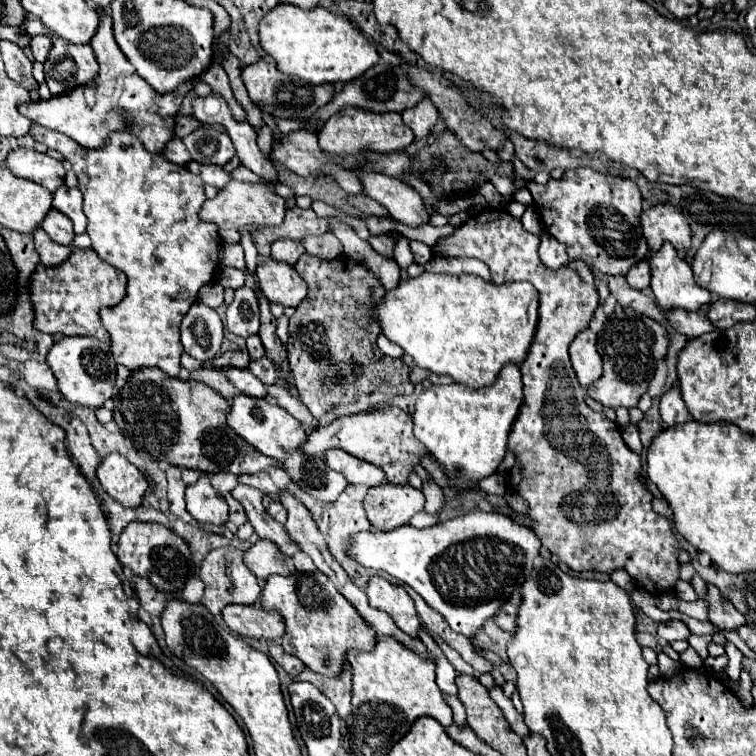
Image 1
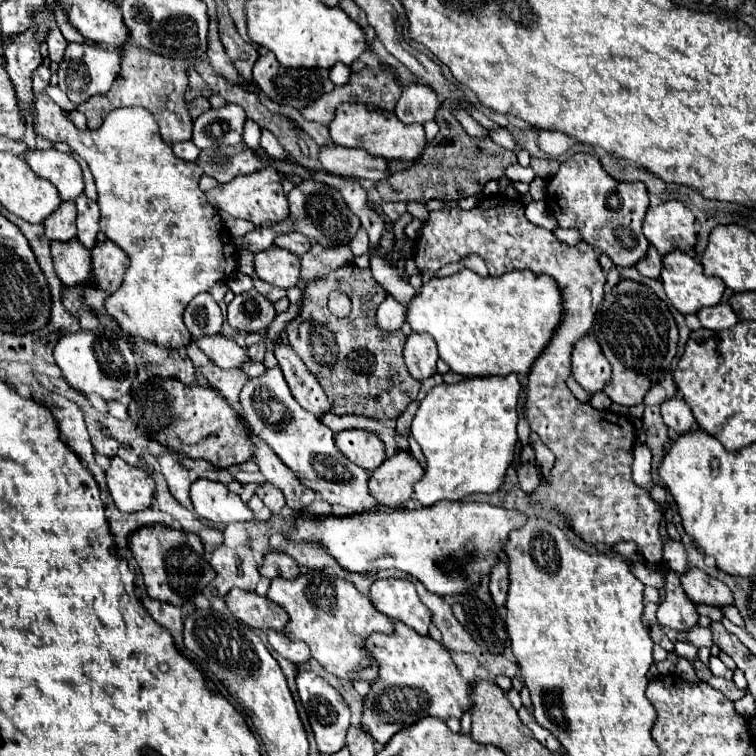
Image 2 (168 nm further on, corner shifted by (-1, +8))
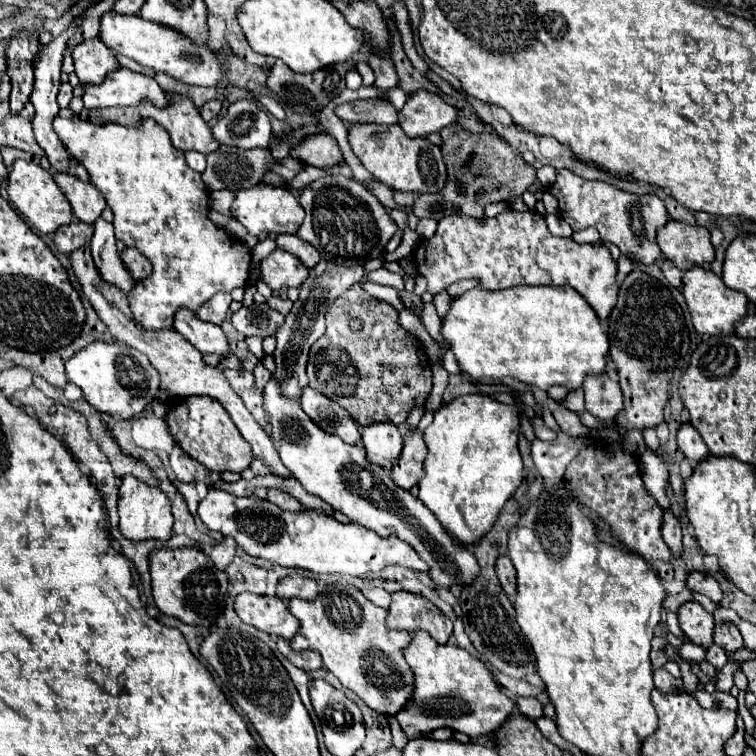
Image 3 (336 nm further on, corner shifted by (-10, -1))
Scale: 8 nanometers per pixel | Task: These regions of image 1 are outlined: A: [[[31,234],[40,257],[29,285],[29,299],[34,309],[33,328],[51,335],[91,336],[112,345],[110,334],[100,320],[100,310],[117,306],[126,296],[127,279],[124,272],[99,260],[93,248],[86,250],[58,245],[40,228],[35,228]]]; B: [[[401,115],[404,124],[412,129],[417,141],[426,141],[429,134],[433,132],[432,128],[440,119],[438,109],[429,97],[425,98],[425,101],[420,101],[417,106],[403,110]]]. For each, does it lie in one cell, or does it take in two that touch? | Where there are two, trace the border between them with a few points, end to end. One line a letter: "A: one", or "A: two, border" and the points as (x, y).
A: two, border (72, 246), (68, 255), (56, 265), (49, 266), (40, 263)
B: one

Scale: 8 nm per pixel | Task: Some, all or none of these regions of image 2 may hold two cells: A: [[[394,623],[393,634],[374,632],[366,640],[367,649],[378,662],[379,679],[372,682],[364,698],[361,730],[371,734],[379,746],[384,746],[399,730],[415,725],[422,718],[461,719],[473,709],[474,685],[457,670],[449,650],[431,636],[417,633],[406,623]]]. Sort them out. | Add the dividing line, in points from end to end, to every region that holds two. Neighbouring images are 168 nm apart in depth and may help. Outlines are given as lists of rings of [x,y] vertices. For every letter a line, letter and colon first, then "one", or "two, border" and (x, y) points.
A: one

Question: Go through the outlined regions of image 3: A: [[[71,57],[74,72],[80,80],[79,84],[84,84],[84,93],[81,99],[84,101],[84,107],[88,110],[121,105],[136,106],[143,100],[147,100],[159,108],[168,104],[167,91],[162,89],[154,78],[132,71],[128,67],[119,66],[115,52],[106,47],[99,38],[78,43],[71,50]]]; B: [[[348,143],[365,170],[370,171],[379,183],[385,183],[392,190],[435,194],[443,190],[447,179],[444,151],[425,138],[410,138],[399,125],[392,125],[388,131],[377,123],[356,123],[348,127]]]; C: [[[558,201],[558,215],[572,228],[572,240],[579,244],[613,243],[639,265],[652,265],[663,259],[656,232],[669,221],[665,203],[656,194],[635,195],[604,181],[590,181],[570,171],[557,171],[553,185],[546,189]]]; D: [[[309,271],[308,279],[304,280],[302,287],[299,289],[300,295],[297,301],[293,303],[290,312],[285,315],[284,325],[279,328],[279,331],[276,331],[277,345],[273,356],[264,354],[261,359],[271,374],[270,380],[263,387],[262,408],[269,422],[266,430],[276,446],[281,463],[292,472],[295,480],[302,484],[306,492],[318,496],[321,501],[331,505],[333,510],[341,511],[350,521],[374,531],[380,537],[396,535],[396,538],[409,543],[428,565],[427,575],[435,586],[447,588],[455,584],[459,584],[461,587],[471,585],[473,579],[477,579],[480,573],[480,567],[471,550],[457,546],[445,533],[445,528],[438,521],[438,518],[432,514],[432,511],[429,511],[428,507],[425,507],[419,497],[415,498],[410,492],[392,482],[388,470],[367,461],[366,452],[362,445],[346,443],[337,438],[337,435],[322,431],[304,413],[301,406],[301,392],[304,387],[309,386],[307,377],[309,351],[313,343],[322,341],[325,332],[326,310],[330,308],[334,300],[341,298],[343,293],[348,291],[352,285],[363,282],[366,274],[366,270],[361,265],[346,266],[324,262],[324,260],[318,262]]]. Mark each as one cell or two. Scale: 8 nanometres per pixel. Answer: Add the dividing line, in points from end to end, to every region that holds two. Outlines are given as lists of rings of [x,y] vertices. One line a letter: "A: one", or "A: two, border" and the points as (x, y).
A: two, border (119, 66), (111, 70), (101, 81), (96, 83), (86, 82), (84, 84)
B: one
C: two, border (573, 232), (575, 230), (582, 230), (587, 226), (593, 226), (601, 241)
D: two, border (273, 356), (274, 376), (279, 382), (281, 390), (289, 397), (300, 402)

